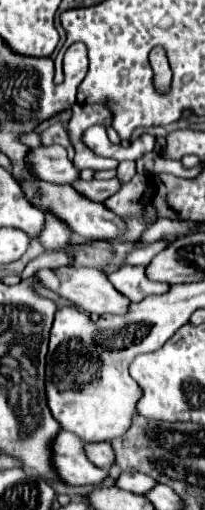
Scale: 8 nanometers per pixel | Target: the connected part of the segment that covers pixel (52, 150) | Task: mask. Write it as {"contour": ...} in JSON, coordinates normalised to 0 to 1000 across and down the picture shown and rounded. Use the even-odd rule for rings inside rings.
{"contour":[[[298,284],[151,292],[132,316],[151,320],[161,339],[210,355],[268,363],[356,363],[366,355],[385,355],[385,331],[356,327],[327,296]]]}

